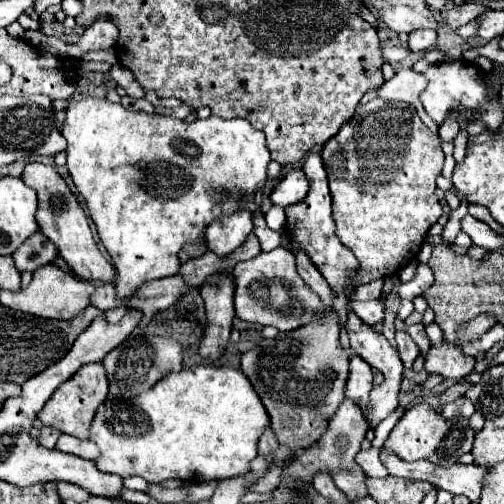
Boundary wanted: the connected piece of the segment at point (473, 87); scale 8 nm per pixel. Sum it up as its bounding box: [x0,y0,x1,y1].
[421,62,503,130]

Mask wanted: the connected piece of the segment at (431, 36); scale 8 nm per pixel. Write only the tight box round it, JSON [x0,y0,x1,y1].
[409,30,437,54]

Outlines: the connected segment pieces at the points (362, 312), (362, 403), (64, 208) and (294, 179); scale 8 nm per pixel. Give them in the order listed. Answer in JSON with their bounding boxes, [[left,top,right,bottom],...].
[[351,300,383,324],[345,356,373,414],[21,162,115,282],[271,170,309,208]]

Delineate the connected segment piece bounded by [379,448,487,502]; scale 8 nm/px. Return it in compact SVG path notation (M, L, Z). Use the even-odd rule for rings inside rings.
M381 448L379 458L391 476L427 480L435 488L447 490L453 496L461 494L461 496L467 496L471 502L479 502L481 480L483 480L483 474L487 472L487 468L481 468L475 464L471 464L471 466L453 464L451 468L445 468L445 466L429 464L429 460L407 462L407 460L401 460L397 454L385 450L385 448Z

